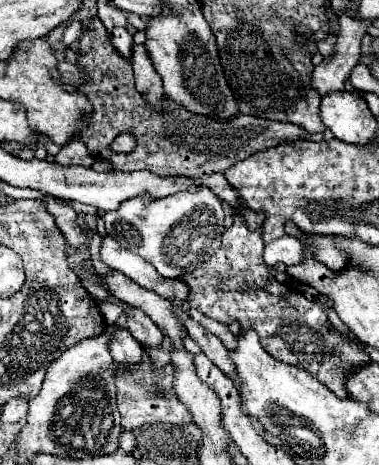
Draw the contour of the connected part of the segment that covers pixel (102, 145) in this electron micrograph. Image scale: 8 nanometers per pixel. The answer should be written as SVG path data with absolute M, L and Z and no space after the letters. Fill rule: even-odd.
M98 17L92 19L79 40L78 63L89 82L80 91L90 97L94 113L88 119L90 127L82 127L82 141L88 145L94 157L108 159L116 171L152 171L156 175L192 175L202 177L208 173L224 173L236 161L250 157L256 151L276 147L280 143L294 143L304 139L306 131L298 125L266 121L252 115L238 115L230 121L218 121L200 117L186 111L178 103L166 99L164 111L154 111L148 107L144 97L134 87L132 65L124 61L112 47L108 33ZM132 131L136 135L136 149L128 155L112 153L108 145L118 133Z

